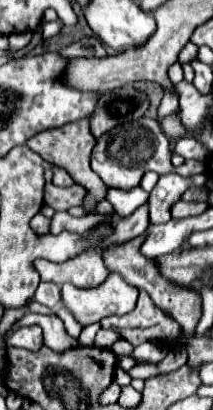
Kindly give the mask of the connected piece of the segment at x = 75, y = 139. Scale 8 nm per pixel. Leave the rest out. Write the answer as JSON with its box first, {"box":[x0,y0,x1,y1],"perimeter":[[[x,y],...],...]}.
{"box":[28,119,106,213],"perimeter":[[[78,119],[74,123],[66,123],[66,125],[56,127],[56,129],[42,131],[42,133],[34,135],[34,139],[30,139],[30,143],[28,143],[28,147],[32,151],[36,151],[44,161],[66,169],[78,185],[88,189],[88,199],[86,199],[86,205],[84,205],[84,209],[88,213],[92,213],[96,201],[106,197],[106,185],[102,183],[102,179],[98,179],[98,175],[94,175],[94,171],[90,171],[90,151],[94,147],[94,143],[96,143],[96,139],[90,131],[88,119]]]}

